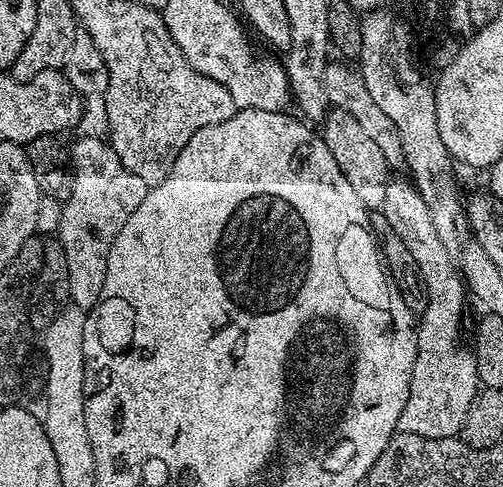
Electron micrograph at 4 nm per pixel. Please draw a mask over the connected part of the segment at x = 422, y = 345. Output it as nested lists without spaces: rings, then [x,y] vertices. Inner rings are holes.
[[[388,180],[381,212],[385,219],[389,219],[389,227],[405,239],[405,247],[409,247],[413,259],[417,259],[427,292],[427,309],[417,321],[417,359],[413,363],[409,399],[405,403],[405,411],[401,411],[398,432],[429,439],[454,437],[462,430],[465,415],[469,415],[469,403],[473,403],[480,388],[474,352],[459,346],[465,283],[452,252],[441,243],[441,239],[437,239],[437,227],[433,227],[433,215],[429,215],[425,199],[421,199],[419,190],[410,180]]]

